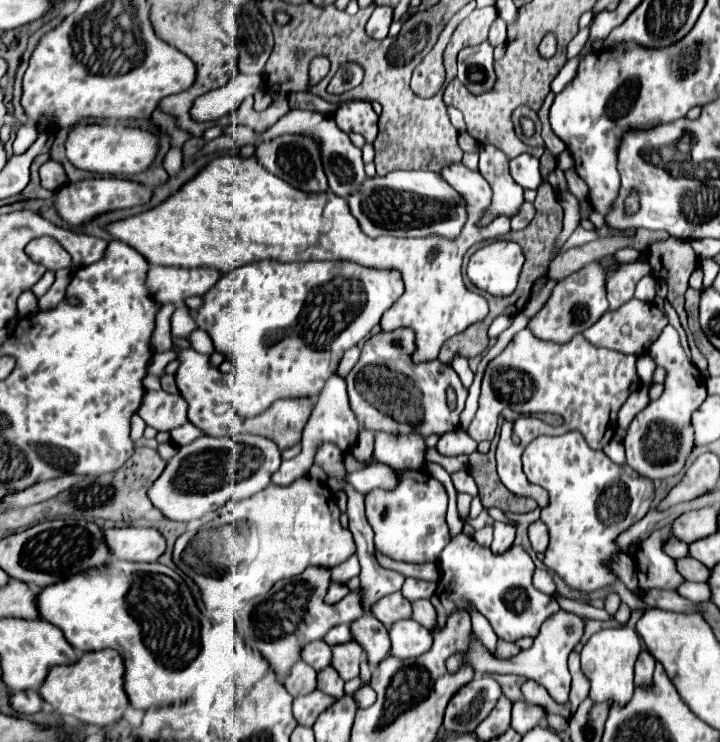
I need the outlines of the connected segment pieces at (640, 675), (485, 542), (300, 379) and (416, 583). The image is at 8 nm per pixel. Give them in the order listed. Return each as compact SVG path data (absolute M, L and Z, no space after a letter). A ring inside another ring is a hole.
M643 648L643 650L639 652L637 662L635 662L635 684L637 684L637 686L651 686L653 668L655 668L653 656Z
M485 526L485 528L477 530L477 532L473 534L473 540L479 542L481 546L489 546L491 540L493 540L493 526Z
M261 260L261 262L251 262L251 264L245 264L237 270L233 270L233 272L223 274L215 282L215 286L203 294L203 306L195 314L195 322L197 322L197 328L201 328L209 334L215 350L225 354L225 358L233 364L233 376L235 376L233 404L235 404L237 412L241 416L255 416L255 414L263 412L265 408L269 408L269 404L273 404L273 400L279 400L279 398L305 398L305 396L313 398L313 396L317 396L323 390L327 378L331 374L335 374L343 352L357 346L379 324L383 312L387 308L391 308L391 304L401 296L401 292L403 292L401 274L393 272L393 270L375 270L375 268L365 268L365 266L359 266L353 262L289 262L289 264L281 264L281 262L273 262L273 260Z
M407 578L403 588L401 588L401 594L413 602L413 600L419 600L419 598L429 598L433 596L437 584L435 582L427 582L427 580L417 580L417 578Z

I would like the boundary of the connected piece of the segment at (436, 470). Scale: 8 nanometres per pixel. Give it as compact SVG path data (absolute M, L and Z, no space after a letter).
M427 464L429 466L429 472L433 478L437 478L445 488L447 488L447 494L449 494L449 504L455 504L455 488L453 488L453 482L451 482L451 476L439 466L439 464Z

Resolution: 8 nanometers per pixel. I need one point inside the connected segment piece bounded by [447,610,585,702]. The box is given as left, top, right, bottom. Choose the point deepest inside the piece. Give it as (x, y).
(545, 662)

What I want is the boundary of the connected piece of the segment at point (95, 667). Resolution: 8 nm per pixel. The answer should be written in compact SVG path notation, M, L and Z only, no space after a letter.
M117 650L85 652L77 662L49 668L49 676L37 688L39 696L55 708L59 716L73 716L83 724L113 726L119 722L129 702L123 692L123 662Z

